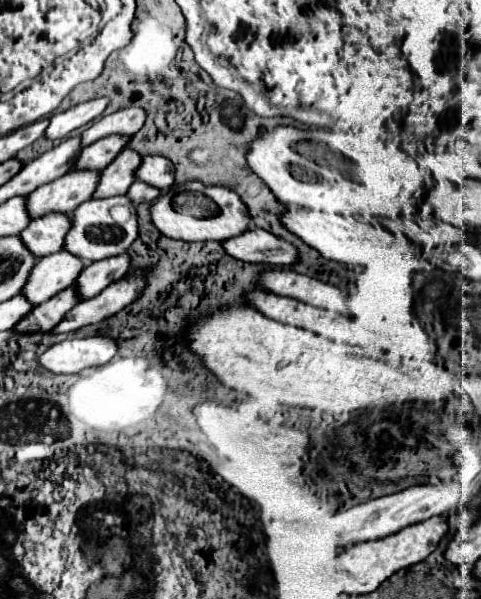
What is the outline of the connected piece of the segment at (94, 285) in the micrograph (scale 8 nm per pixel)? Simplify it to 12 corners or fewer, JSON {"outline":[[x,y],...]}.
{"outline":[[125,254],[87,264],[75,280],[89,300],[127,272]]}

